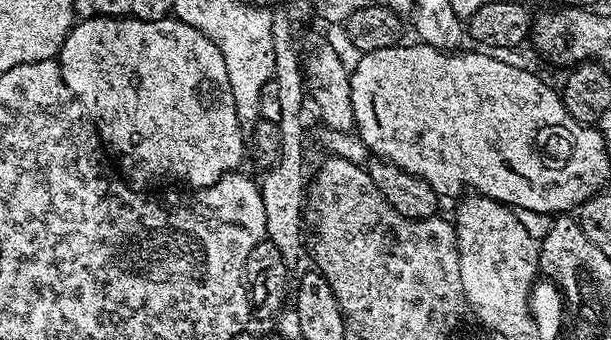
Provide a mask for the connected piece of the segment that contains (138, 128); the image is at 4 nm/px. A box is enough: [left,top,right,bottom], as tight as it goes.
[59,17,247,189]

